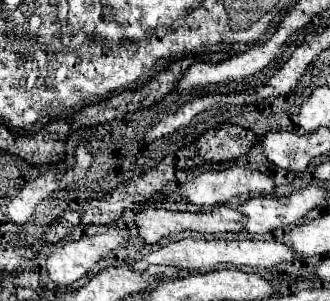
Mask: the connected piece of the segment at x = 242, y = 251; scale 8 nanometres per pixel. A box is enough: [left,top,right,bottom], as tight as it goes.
[131,238,300,271]

